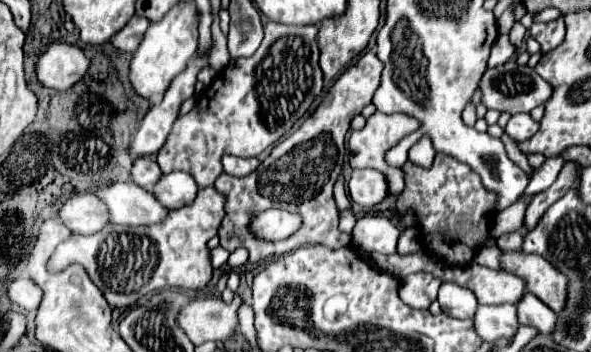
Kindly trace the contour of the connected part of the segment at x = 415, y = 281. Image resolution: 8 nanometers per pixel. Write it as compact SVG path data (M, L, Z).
M413 273L403 279L399 297L413 309L429 309L431 303L437 299L439 285L441 281L431 273Z

